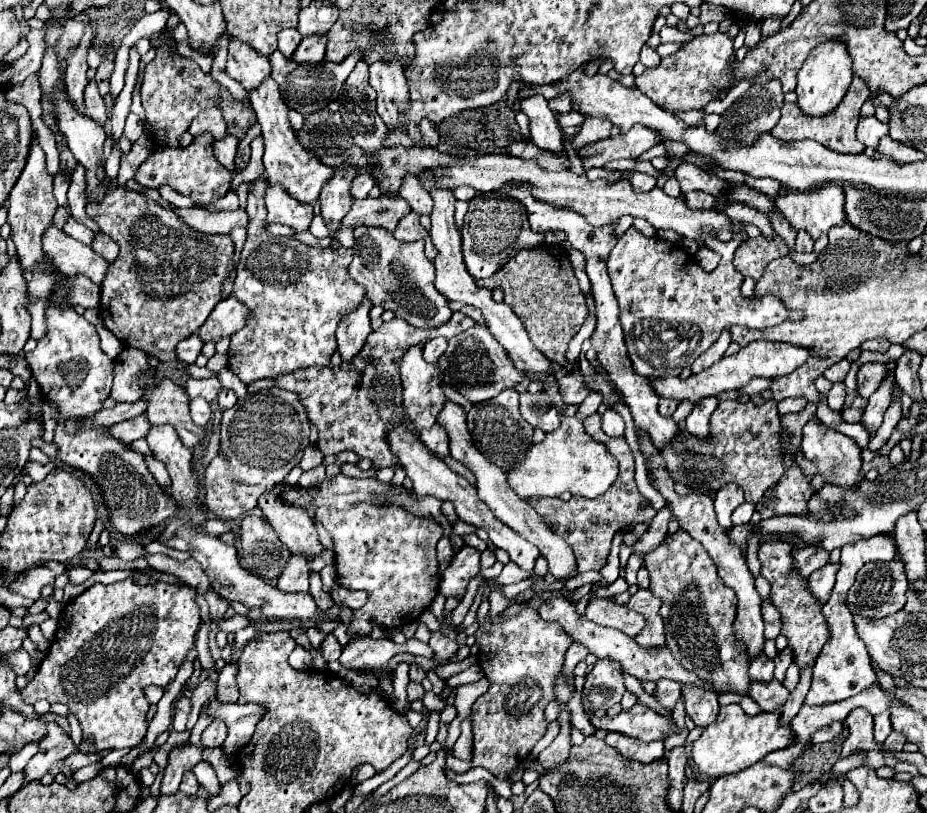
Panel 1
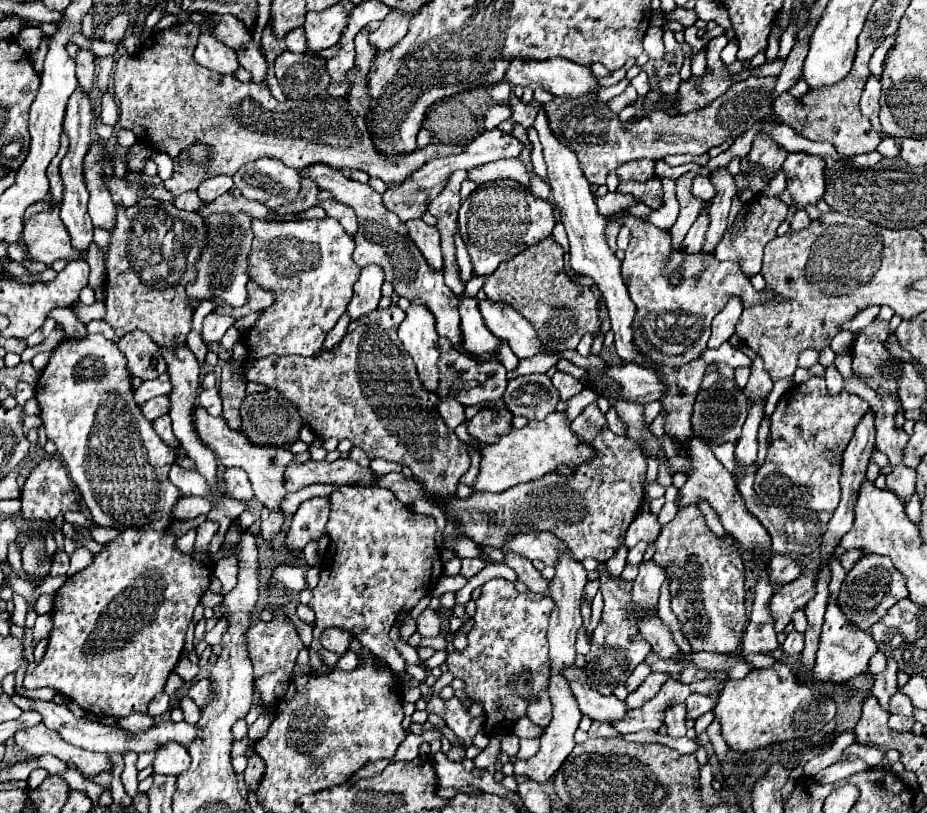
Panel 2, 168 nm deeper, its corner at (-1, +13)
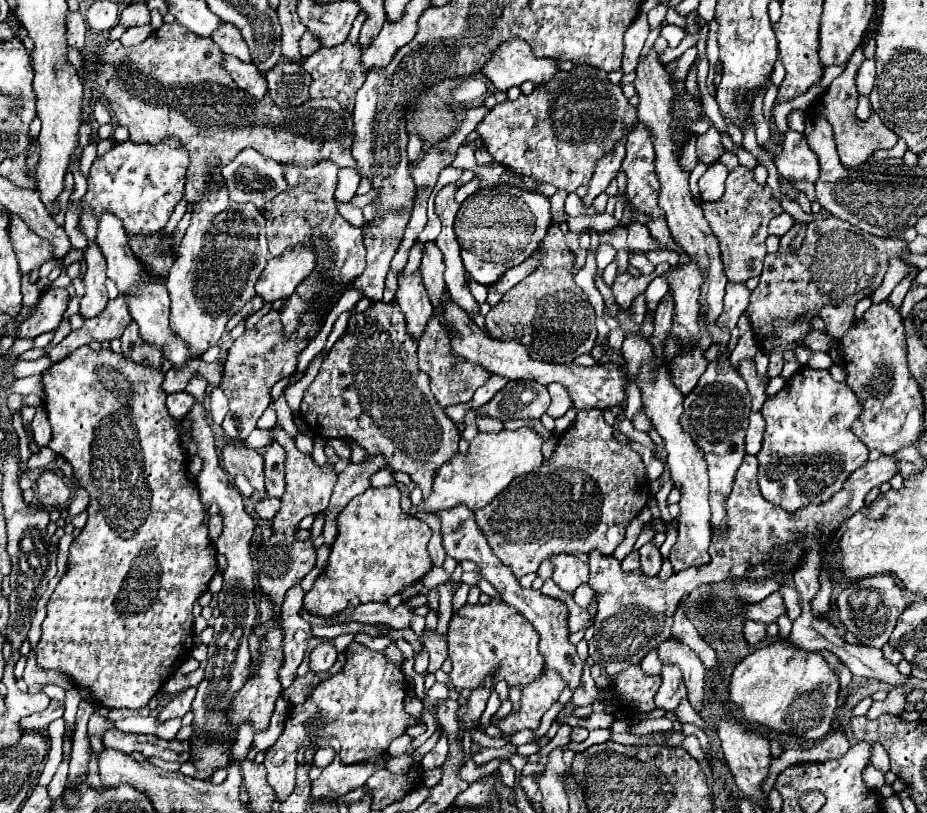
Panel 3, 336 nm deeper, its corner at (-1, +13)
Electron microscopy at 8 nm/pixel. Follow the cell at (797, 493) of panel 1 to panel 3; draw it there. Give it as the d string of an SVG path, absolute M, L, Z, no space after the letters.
M810 366L800 368L776 396L764 402L760 412L766 420L766 432L762 450L758 452L758 486L768 502L788 512L828 502L844 486L844 480L868 460L870 450L852 432L852 424L860 416L862 404L852 388L836 382L828 370L812 370Z

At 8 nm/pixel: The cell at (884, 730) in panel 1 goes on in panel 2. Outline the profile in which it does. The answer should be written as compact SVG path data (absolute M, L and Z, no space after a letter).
M888 656L886 668L880 674L876 674L876 680L874 680L874 686L872 686L872 694L880 700L880 706L884 710L888 710L888 700L896 692L896 686L898 686L896 672L898 672L898 664L892 656Z

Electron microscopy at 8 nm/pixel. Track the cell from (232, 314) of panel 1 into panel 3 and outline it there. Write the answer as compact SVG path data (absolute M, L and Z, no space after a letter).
M308 248L286 250L284 254L268 260L256 282L256 294L272 304L276 300L286 300L294 288L312 272L314 254Z

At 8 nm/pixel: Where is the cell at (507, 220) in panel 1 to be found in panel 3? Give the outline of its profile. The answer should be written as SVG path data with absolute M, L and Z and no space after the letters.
M486 186L468 196L458 210L454 230L462 248L462 262L468 276L480 284L492 284L504 270L530 258L552 224L550 200L544 194L516 186Z

